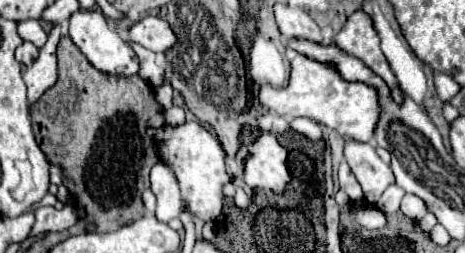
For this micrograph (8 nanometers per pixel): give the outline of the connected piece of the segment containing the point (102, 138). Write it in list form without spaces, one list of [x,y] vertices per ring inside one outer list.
[[[61,38],[61,40],[59,40],[59,44],[57,44],[57,66],[59,66],[59,78],[57,78],[55,86],[51,86],[37,102],[73,102],[73,112],[69,114],[67,120],[63,120],[63,122],[57,120],[57,122],[49,124],[49,130],[37,130],[37,126],[35,126],[35,138],[37,138],[39,146],[41,146],[41,150],[45,152],[45,156],[49,158],[49,162],[51,162],[51,164],[57,162],[57,164],[63,168],[63,174],[65,174],[63,178],[67,180],[67,188],[69,188],[69,192],[73,192],[73,194],[77,196],[75,208],[77,208],[77,214],[79,214],[79,222],[81,222],[81,224],[75,224],[73,228],[69,228],[69,236],[85,232],[85,222],[95,222],[95,224],[97,224],[97,232],[113,232],[113,230],[117,230],[117,228],[121,228],[121,226],[125,226],[125,224],[129,224],[129,222],[133,222],[133,220],[137,220],[137,218],[143,216],[141,192],[143,192],[145,188],[149,188],[149,170],[159,162],[157,142],[155,142],[153,136],[147,134],[147,128],[161,128],[161,126],[163,126],[163,110],[161,110],[161,106],[157,104],[155,94],[153,94],[153,90],[151,90],[151,86],[149,86],[147,82],[143,82],[139,76],[129,76],[129,78],[125,78],[125,76],[103,74],[101,70],[97,70],[97,68],[93,68],[93,66],[89,64],[89,60],[85,58],[85,54],[71,42],[71,38]]]

